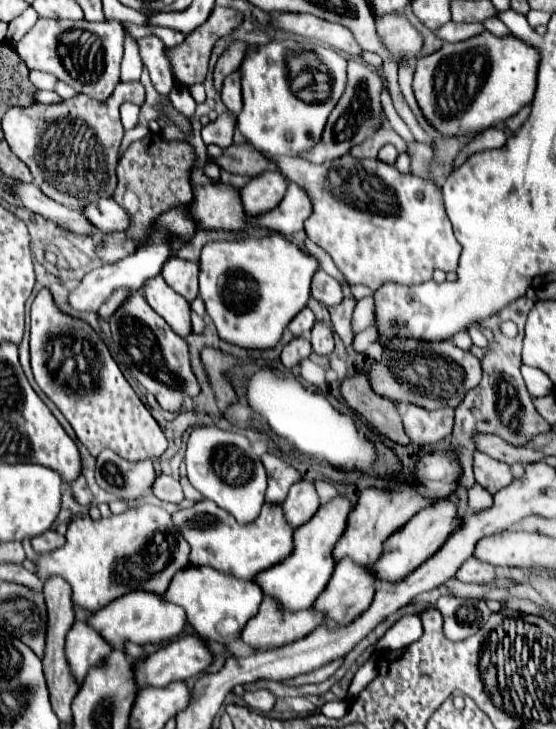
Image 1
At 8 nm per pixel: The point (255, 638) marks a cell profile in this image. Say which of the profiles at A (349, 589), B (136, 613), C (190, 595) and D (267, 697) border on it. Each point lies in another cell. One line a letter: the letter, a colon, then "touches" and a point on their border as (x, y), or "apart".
A: touches (319, 614)
B: apart
C: touches (251, 617)
D: apart

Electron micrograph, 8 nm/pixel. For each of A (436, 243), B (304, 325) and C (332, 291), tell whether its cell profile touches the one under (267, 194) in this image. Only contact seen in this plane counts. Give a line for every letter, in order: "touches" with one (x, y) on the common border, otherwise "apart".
A: touches (285, 177)
B: apart
C: apart

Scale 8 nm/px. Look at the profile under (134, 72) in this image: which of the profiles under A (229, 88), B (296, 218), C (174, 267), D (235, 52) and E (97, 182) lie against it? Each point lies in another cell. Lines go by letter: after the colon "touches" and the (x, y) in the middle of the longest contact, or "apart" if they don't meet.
A: apart
B: apart
C: apart
D: apart
E: touches (129, 81)

